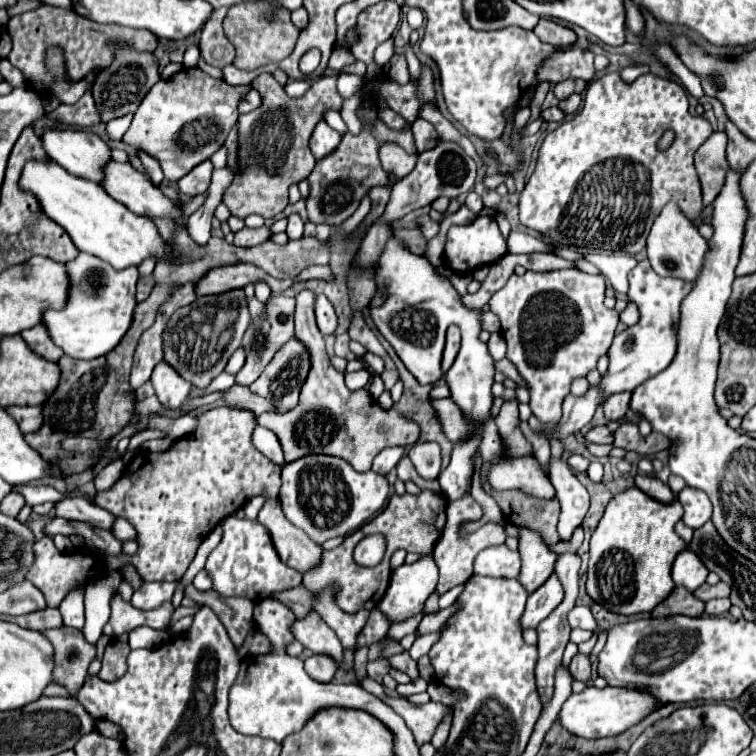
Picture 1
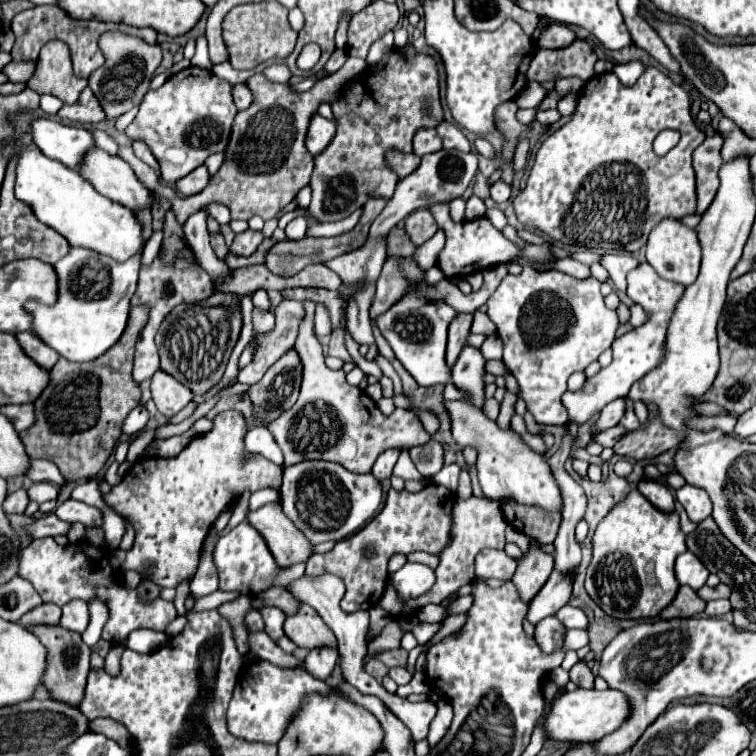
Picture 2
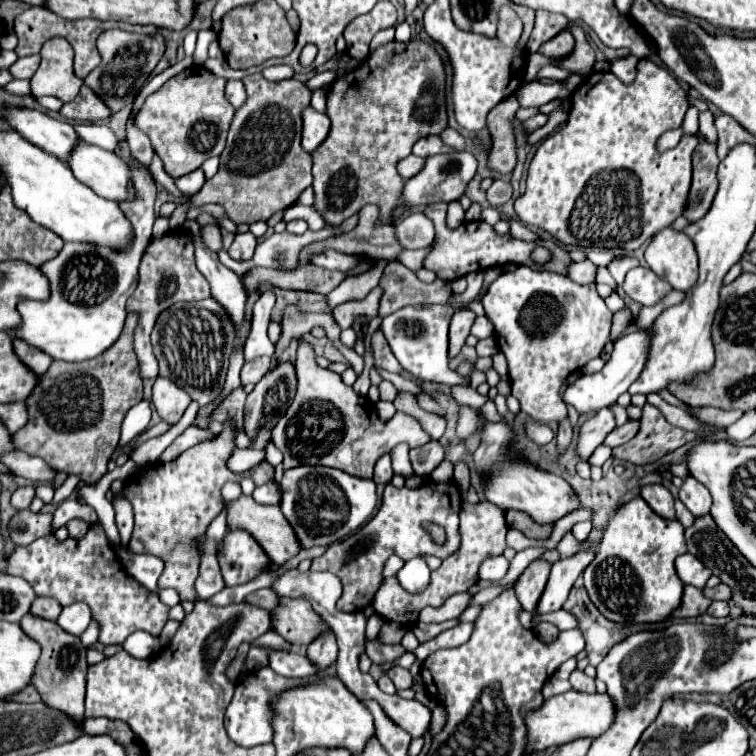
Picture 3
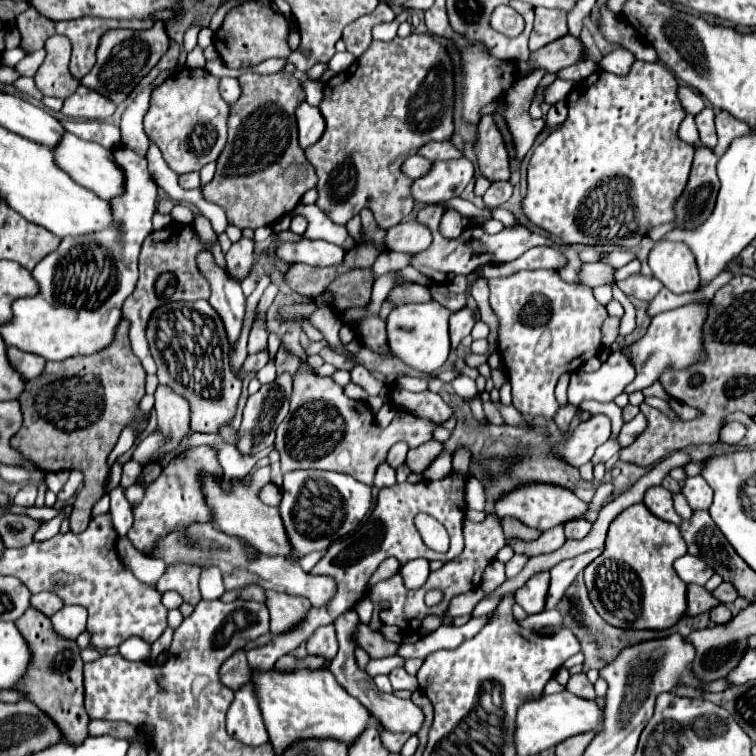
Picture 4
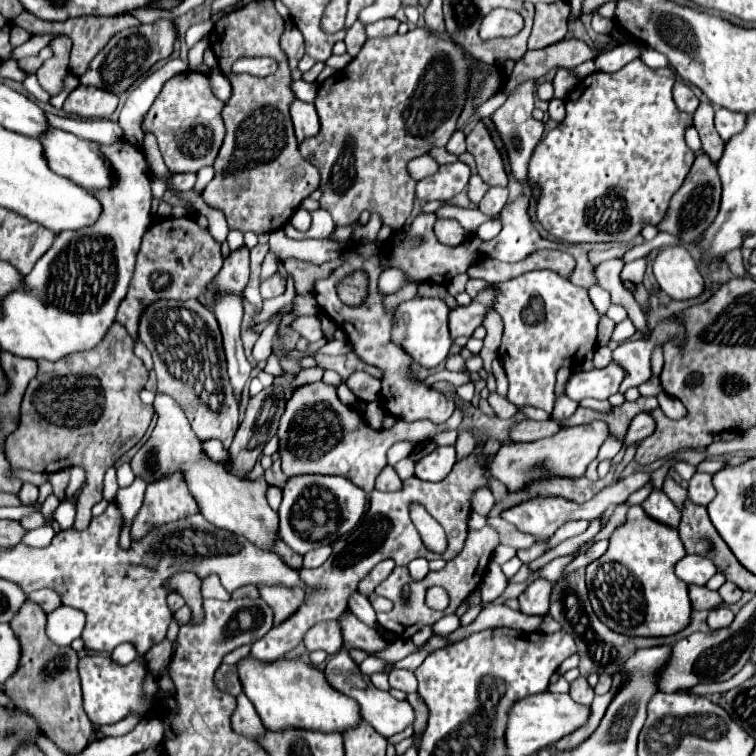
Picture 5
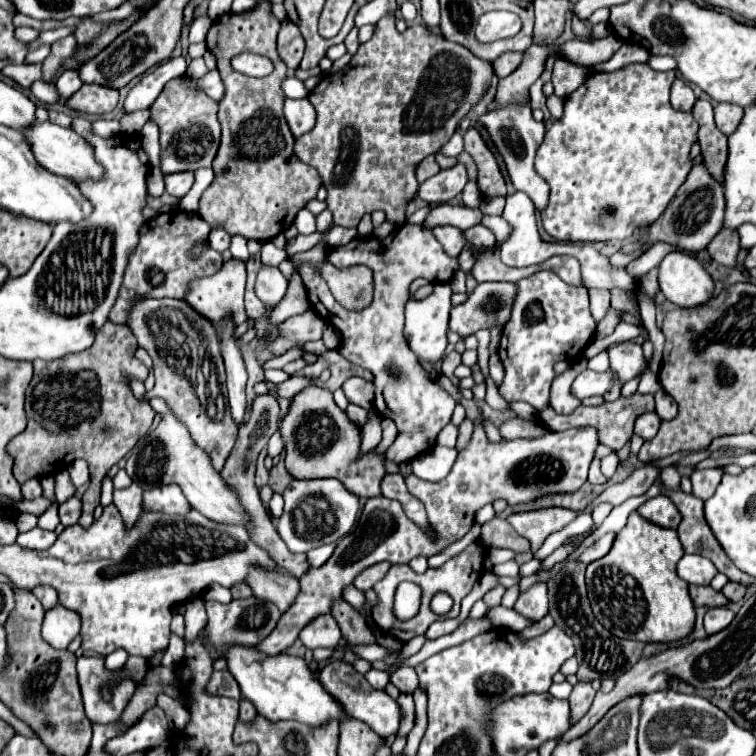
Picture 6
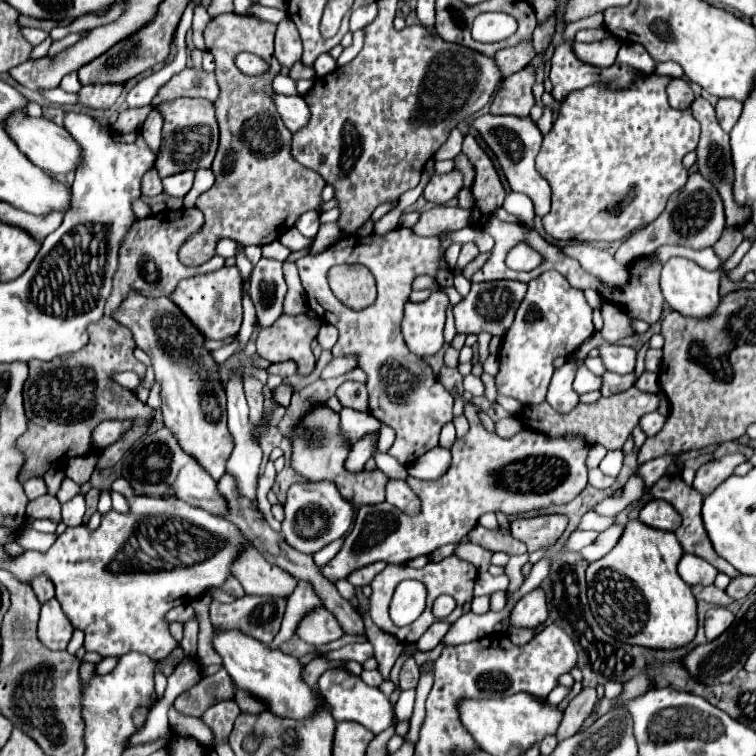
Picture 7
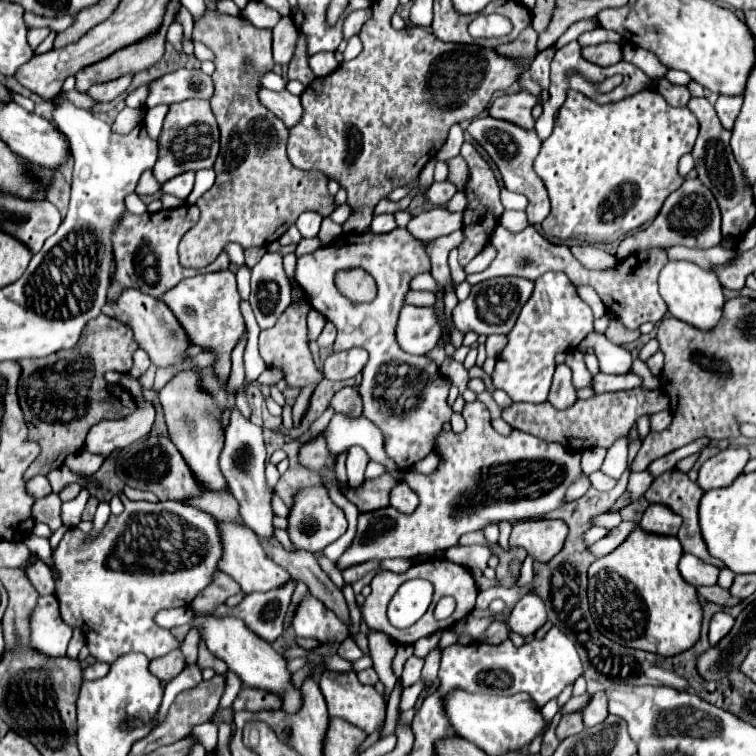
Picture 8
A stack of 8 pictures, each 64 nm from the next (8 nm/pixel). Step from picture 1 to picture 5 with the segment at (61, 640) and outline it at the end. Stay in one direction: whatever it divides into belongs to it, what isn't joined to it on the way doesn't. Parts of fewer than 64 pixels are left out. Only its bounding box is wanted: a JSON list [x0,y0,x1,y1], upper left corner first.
[4,600,94,752]

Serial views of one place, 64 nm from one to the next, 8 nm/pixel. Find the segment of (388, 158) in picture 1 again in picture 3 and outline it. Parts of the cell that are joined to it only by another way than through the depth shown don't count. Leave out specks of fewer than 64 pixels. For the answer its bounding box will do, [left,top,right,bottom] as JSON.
[398,154,424,180]

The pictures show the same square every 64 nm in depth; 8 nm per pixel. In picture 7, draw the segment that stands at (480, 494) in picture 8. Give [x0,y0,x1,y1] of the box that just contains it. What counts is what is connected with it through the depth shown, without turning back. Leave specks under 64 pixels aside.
[320,406,590,584]

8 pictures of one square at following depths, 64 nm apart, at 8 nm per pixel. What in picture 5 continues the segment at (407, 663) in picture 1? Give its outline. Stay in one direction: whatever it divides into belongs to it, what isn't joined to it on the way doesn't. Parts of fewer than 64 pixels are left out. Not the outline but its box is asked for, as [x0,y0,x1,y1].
[340,614,390,654]

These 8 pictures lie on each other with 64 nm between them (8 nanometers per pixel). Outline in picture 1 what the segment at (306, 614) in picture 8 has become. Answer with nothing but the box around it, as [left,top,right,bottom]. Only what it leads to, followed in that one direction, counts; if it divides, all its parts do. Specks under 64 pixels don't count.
[304,656,336,682]

